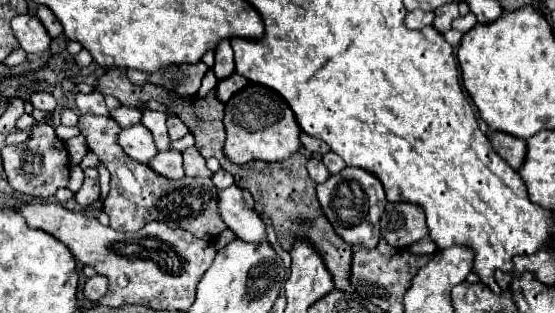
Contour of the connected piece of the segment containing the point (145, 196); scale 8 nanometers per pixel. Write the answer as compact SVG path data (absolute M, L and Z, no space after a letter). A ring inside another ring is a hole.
M80 116L78 122L80 132L84 134L88 148L100 158L100 162L110 170L112 182L108 198L104 200L104 212L110 216L110 226L118 232L138 232L152 220L166 222L170 228L182 228L192 232L204 240L216 240L220 232L226 230L220 212L216 210L216 186L212 178L190 178L170 180L156 174L150 166L128 158L120 144L116 142L116 134L120 134L122 126L116 126L112 118L106 116Z

